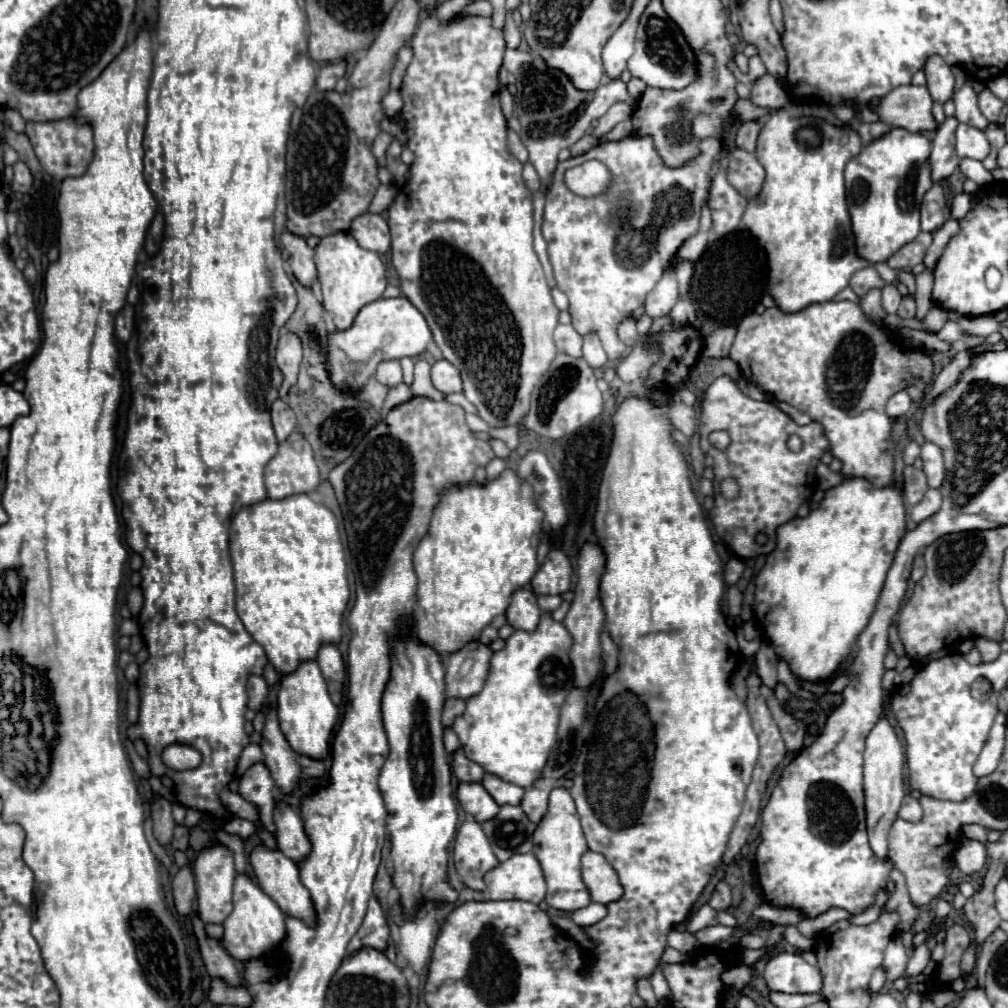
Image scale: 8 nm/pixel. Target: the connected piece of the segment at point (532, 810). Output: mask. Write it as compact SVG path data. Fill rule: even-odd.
M538 787L526 789L520 807L528 815L528 819L532 819L534 823L538 823L544 817L546 809L548 809L548 793L542 791L542 789L538 789Z

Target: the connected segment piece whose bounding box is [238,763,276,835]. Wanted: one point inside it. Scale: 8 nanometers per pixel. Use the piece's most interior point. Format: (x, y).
(256, 785)

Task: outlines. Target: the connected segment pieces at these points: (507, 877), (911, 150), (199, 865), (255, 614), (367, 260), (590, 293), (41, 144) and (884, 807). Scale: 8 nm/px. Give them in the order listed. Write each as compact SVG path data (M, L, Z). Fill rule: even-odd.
M532 853L512 855L484 877L490 899L522 899L540 903L546 895L546 881L538 859Z
M892 129L880 139L872 141L862 149L860 155L850 159L844 169L846 183L846 205L852 221L852 233L856 243L856 255L868 263L888 261L904 243L910 243L920 233L920 201L928 187L932 187L930 179L930 163L928 163L930 141L922 133L910 133L904 129Z
M214 845L204 849L194 859L196 875L196 893L198 893L198 917L204 923L222 923L232 911L232 887L234 887L234 857L224 845Z
M292 495L282 501L266 499L240 509L230 525L230 557L234 565L238 617L254 641L264 647L268 661L280 675L288 675L300 663L316 659L322 645L340 643L342 615L348 607L350 587L338 521L328 507L316 503L310 495Z
M334 233L320 239L316 247L316 267L324 293L324 307L334 315L336 329L348 329L358 311L380 299L386 289L386 269L380 255L362 249L350 233Z
M630 135L622 141L600 143L580 157L570 157L570 159L558 163L554 181L546 195L542 235L548 243L548 257L554 267L556 285L560 291L566 293L566 297L570 301L568 313L572 317L572 327L580 335L596 333L598 339L602 341L604 351L608 353L608 359L616 361L616 359L624 357L624 353L626 353L626 345L618 339L618 331L616 331L620 321L628 319L638 307L644 305L646 295L662 279L664 271L670 267L680 245L688 237L698 233L700 211L708 203L708 197L710 197L710 183L712 183L710 167L714 163L714 159L720 155L720 151L722 151L722 143L718 139L704 139L704 143L700 143L700 155L696 159L692 159L692 163L686 163L680 169L668 169L660 163L660 157L656 155L656 151L652 147L652 139ZM590 159L598 159L598 161L606 163L614 175L614 183L604 195L588 201L580 195L574 195L564 185L564 171L570 167L576 167L584 161L590 161ZM668 195L672 195L674 201L668 201L666 199Z
M74 117L52 121L52 123L26 123L26 135L34 147L34 153L44 167L48 175L52 175L56 181L62 181L64 177L82 175L92 161L94 153L94 141L92 141L92 129L88 125L78 125Z
M882 717L866 737L864 749L864 793L866 793L866 815L868 815L868 837L874 853L884 859L888 857L888 827L892 827L900 803L904 799L904 749L896 729L886 717Z

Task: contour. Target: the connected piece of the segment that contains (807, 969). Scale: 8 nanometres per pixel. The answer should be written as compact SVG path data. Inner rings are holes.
M778 953L764 969L764 979L770 991L782 993L820 993L822 975L816 967L806 963L802 955Z

